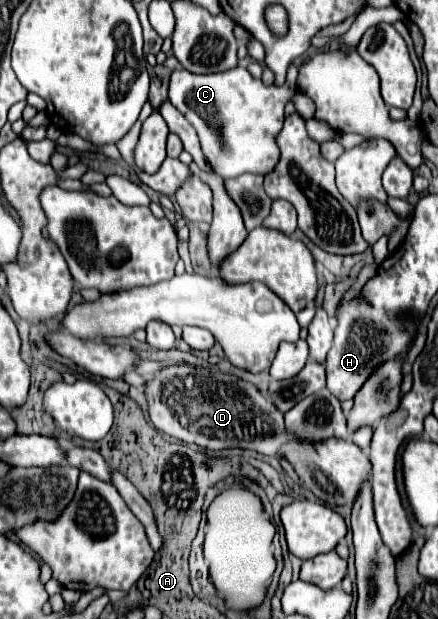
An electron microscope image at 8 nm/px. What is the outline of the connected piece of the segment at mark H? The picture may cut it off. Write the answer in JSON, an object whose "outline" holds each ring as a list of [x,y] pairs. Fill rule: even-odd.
{"outline":[[[362,292],[356,294],[354,300],[342,302],[336,308],[336,328],[334,328],[334,346],[328,352],[326,358],[326,376],[328,376],[328,390],[338,400],[352,400],[370,376],[378,364],[384,364],[386,360],[394,360],[402,354],[406,354],[414,342],[414,336],[418,332],[418,326],[422,318],[418,320],[406,320],[406,324],[396,324],[394,316],[386,316],[382,308],[374,308],[372,304],[366,304],[362,300]]]}

